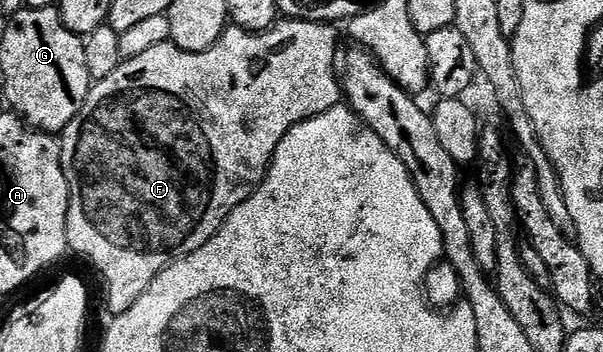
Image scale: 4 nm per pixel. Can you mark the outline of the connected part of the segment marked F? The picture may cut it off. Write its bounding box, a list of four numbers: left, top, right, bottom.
[60,17,342,316]

